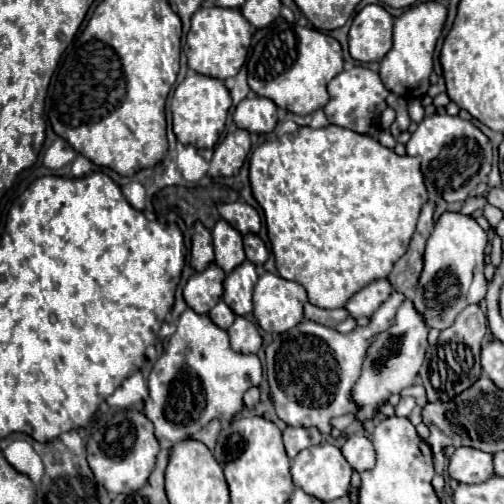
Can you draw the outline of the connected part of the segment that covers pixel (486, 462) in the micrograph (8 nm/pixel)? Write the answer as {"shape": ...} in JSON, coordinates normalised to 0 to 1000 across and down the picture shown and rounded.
{"shape":[[[907,889],[891,909],[891,944],[919,960],[950,960],[978,944],[978,905],[942,889]]]}

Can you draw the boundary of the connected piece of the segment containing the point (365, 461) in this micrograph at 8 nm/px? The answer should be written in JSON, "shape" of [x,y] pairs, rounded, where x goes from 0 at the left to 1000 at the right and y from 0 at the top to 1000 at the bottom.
{"shape":[[[696,861],[681,881],[677,897],[696,929],[704,929],[708,937],[724,937],[744,925],[744,889],[736,873],[720,861]]]}

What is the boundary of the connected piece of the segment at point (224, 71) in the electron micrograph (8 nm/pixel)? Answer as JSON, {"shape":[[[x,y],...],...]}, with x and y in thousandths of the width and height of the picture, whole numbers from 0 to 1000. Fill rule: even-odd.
{"shape":[[[435,12],[395,16],[379,32],[379,60],[371,67],[375,135],[395,147],[423,151],[431,159],[470,151],[474,135],[486,127],[494,87],[498,87],[498,48],[478,32],[474,20]]]}

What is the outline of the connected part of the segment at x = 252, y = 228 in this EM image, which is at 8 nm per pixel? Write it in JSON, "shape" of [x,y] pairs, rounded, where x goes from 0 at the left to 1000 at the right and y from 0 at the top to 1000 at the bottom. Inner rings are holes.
{"shape":[[[458,401],[458,405],[438,405],[435,425],[478,464],[494,460],[514,460],[518,452],[518,433],[502,409],[490,401]]]}

